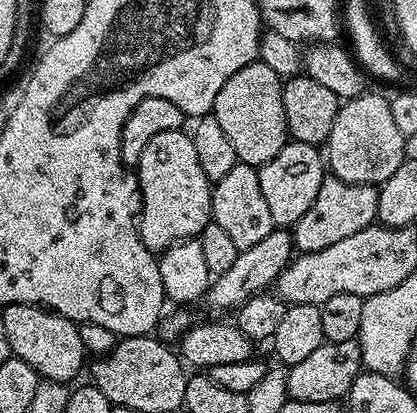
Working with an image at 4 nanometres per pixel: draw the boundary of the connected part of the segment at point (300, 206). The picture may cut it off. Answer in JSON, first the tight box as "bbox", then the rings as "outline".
{"bbox":[257,139,327,226],"outline":[[[290,139],[283,150],[271,158],[271,162],[257,168],[257,173],[274,225],[292,226],[299,222],[299,218],[303,218],[303,214],[307,214],[307,206],[311,206],[311,202],[315,202],[319,195],[319,186],[323,186],[327,175],[327,164],[318,145]]]}

